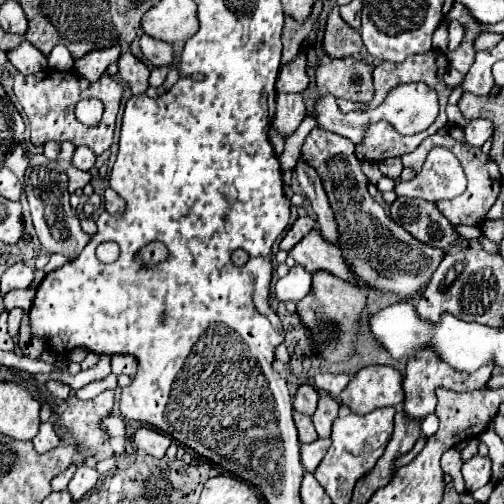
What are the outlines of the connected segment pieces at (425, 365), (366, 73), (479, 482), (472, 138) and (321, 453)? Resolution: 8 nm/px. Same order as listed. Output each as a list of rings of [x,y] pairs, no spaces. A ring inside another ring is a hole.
[[[420,352],[416,358],[410,358],[408,360],[408,366],[406,366],[406,374],[404,374],[404,382],[402,382],[402,388],[404,388],[404,412],[408,416],[412,416],[414,420],[422,420],[426,418],[430,412],[434,412],[434,400],[436,400],[436,388],[447,387],[456,392],[472,392],[474,390],[482,390],[486,388],[486,382],[490,380],[490,374],[492,374],[492,364],[486,364],[482,366],[478,372],[474,374],[464,374],[464,372],[456,372],[452,370],[448,364],[444,364],[434,352]]]
[[[352,56],[336,58],[316,68],[316,84],[320,88],[326,88],[336,98],[368,104],[374,98],[372,70],[372,64],[366,64]]]
[[[474,456],[462,466],[462,476],[466,482],[466,492],[474,494],[478,488],[482,488],[486,482],[490,482],[490,460],[488,456]]]
[[[484,118],[470,120],[464,128],[464,134],[466,134],[466,142],[470,146],[482,146],[492,136],[492,122],[484,120]]]
[[[318,438],[312,444],[302,444],[302,466],[306,472],[314,472],[330,448],[330,438]]]

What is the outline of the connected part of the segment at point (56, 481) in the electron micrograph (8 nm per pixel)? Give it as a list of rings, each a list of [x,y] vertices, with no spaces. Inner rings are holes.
[[[70,466],[68,470],[64,470],[62,474],[58,474],[56,478],[52,478],[52,488],[58,492],[58,490],[66,490],[66,486],[68,486],[68,482],[70,482],[70,478],[74,476],[74,472],[76,472],[76,466]]]

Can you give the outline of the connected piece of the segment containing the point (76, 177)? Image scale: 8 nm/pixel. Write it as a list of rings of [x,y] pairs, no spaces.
[[[72,166],[66,170],[66,174],[68,174],[68,188],[70,188],[70,192],[74,192],[76,188],[84,188],[90,182],[90,174],[88,172],[76,170]]]

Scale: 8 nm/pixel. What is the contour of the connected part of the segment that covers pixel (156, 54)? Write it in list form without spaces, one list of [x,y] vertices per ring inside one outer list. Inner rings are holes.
[[[142,34],[140,36],[140,50],[152,66],[164,66],[164,64],[172,62],[172,44],[168,44],[168,42],[154,40],[154,38],[148,38]]]

